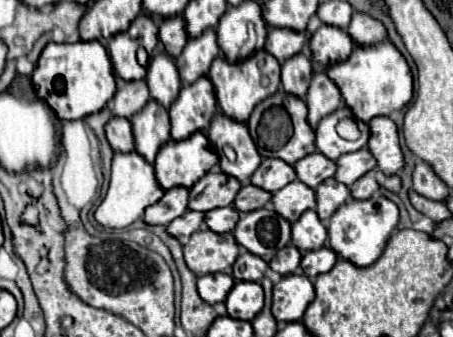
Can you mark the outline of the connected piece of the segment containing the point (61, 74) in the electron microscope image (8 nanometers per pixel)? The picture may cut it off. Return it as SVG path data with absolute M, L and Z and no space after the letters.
M100 41L48 43L32 73L36 95L44 99L60 119L84 119L106 107L114 97L116 77L108 49Z

